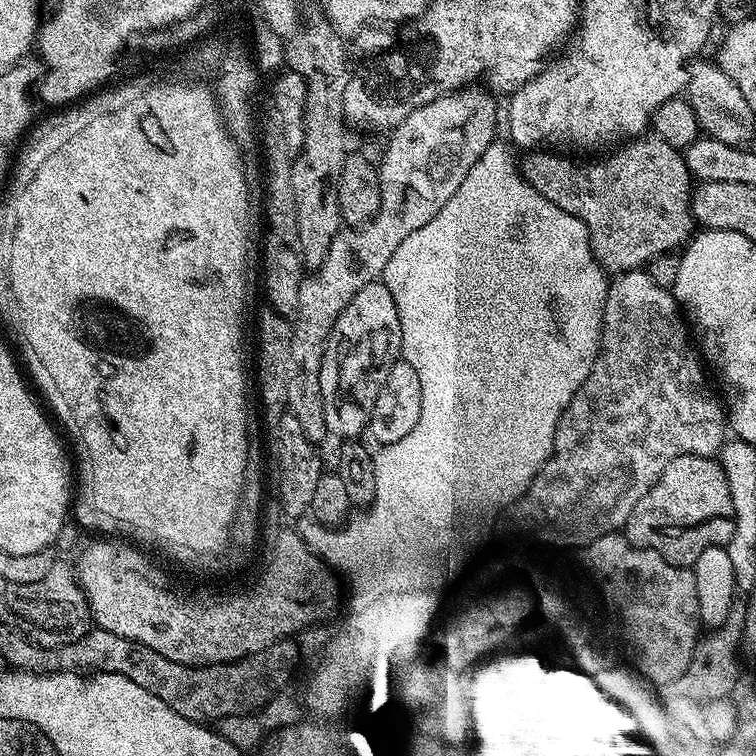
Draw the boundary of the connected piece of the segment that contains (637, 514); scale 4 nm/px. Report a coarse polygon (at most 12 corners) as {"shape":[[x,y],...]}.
{"shape":[[686,454],[630,510],[636,548],[692,566],[727,546],[719,459]]}

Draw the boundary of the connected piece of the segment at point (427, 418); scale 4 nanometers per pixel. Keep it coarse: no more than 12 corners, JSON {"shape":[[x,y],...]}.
{"shape":[[493,142],[382,282],[418,426],[298,528],[436,590],[600,353],[588,228]]}

